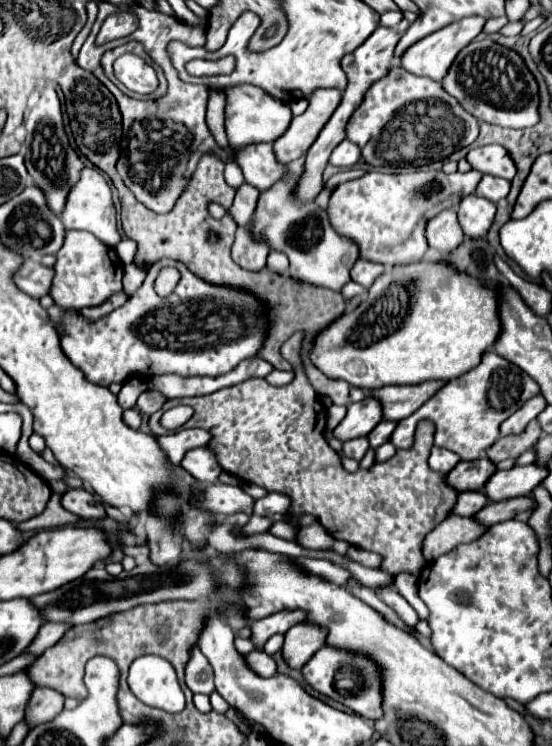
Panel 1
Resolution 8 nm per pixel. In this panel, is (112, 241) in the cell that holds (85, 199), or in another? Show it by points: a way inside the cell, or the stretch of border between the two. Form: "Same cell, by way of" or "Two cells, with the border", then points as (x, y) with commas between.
Same cell, by way of (93, 214)

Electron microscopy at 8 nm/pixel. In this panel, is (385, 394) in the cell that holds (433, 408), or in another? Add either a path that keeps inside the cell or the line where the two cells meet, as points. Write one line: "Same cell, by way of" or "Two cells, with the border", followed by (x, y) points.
Two cells, with the border (397, 422), (415, 413), (428, 399), (431, 399), (444, 387), (445, 382)

